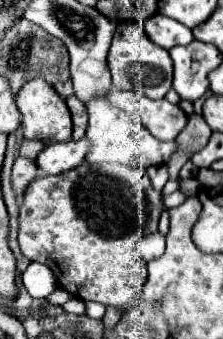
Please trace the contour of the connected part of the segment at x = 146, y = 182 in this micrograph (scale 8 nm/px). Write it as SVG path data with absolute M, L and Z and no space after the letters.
M82 163L62 175L36 177L24 191L20 201L20 249L28 261L48 265L56 283L70 295L82 301L98 301L114 307L120 313L140 303L140 293L146 283L146 263L138 255L140 239L158 231L158 221L164 211L162 193L156 191L144 169L118 167L112 163Z

